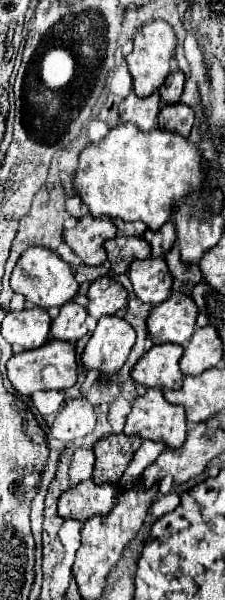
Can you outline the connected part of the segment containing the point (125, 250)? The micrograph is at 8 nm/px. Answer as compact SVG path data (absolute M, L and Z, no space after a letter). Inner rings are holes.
M117 235L115 239L105 243L105 251L109 255L109 261L113 265L113 271L125 273L131 261L135 259L147 259L151 257L151 247L143 237L125 237Z

